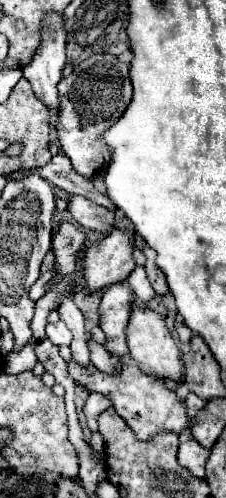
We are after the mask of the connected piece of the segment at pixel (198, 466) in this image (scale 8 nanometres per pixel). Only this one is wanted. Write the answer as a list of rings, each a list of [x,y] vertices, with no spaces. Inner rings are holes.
[[[192,438],[182,442],[180,448],[178,448],[180,466],[188,468],[192,472],[192,476],[196,476],[196,478],[204,478],[204,474],[206,474],[204,466],[206,466],[208,456],[210,456],[210,450],[196,444],[196,440],[192,440]]]

